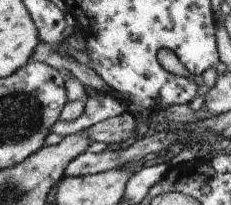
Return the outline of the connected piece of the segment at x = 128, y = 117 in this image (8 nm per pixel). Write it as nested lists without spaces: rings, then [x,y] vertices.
[[[131,111],[105,119],[84,131],[91,142],[103,142],[111,146],[124,145],[135,135],[135,118]]]

